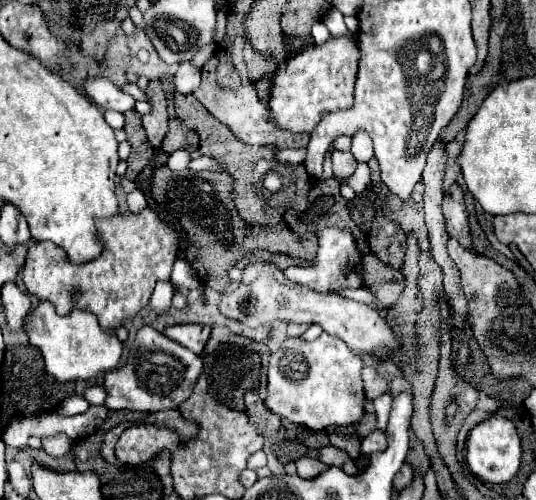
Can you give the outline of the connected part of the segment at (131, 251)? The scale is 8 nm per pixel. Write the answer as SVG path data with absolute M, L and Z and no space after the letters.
M146 206L136 214L128 210L100 220L98 236L102 254L84 264L70 262L64 250L56 248L52 242L36 242L28 248L22 280L32 296L48 300L60 316L78 308L98 316L104 330L116 330L148 304L148 296L158 280L170 278L170 270L178 258L180 234Z

